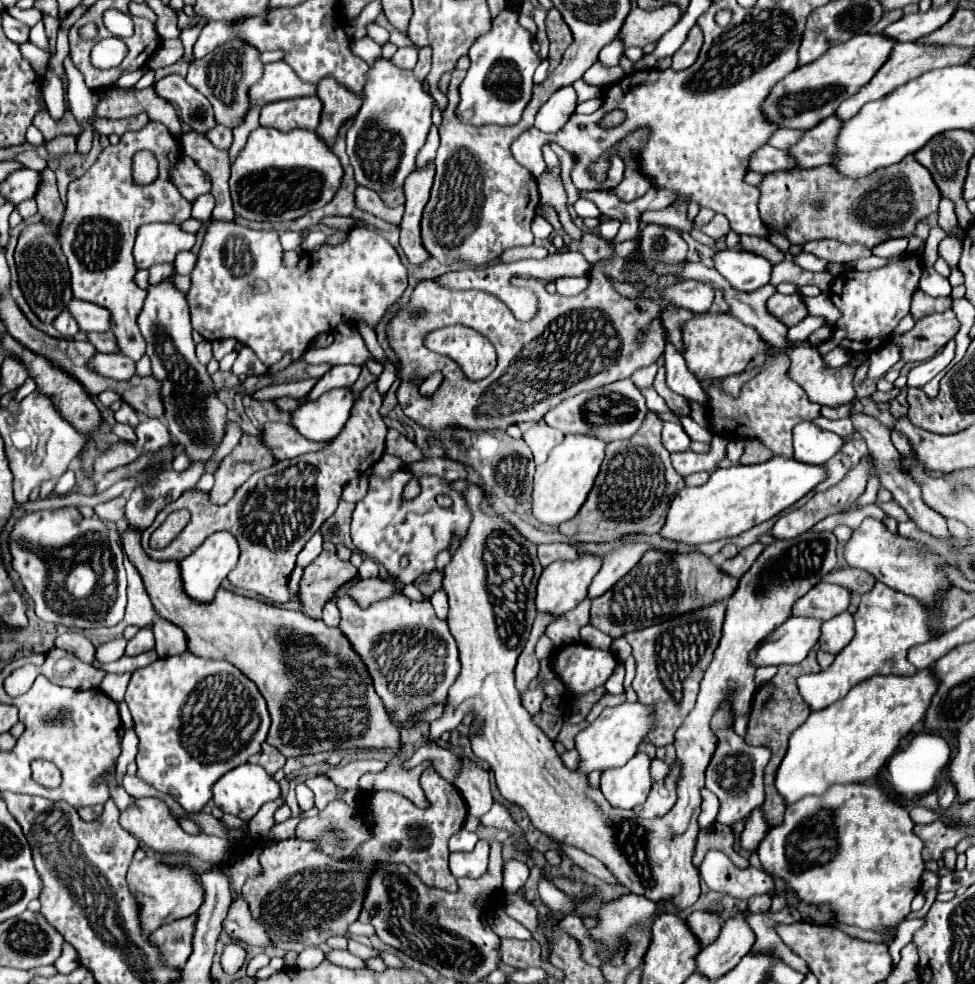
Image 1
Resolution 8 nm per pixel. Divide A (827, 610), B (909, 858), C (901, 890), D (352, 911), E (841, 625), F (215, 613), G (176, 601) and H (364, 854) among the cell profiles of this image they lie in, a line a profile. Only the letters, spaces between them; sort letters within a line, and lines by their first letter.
A
B C
D H
E
F G

